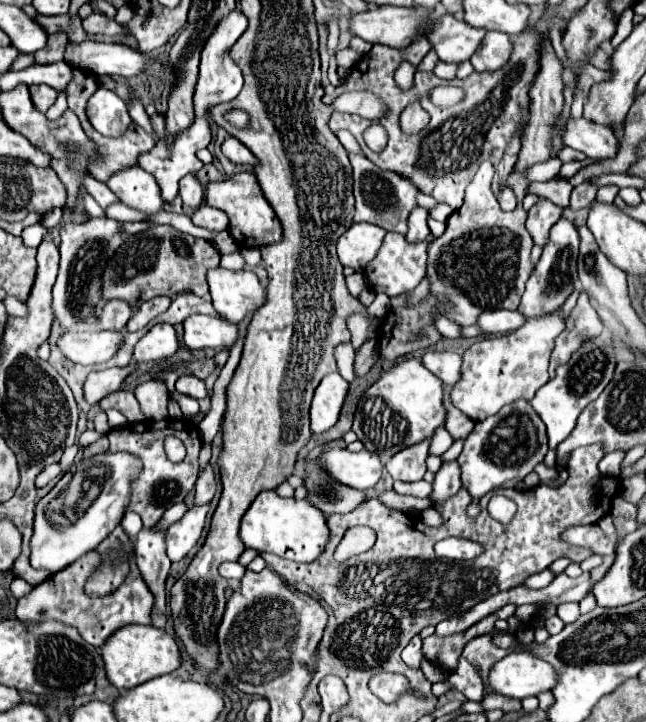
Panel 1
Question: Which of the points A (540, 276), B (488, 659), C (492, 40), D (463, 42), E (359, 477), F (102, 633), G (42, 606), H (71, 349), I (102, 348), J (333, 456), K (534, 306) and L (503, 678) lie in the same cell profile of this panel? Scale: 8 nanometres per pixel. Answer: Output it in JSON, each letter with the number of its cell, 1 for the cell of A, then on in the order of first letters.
{"A":1,"B":2,"C":3,"D":4,"E":5,"F":6,"G":6,"H":7,"I":7,"J":5,"K":1,"L":8}

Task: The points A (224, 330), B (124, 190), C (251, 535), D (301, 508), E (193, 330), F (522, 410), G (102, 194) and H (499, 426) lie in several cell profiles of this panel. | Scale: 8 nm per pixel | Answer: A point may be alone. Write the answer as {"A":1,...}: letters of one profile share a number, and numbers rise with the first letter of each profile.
{"A":1,"B":2,"C":3,"D":3,"E":1,"F":4,"G":5,"H":4}

